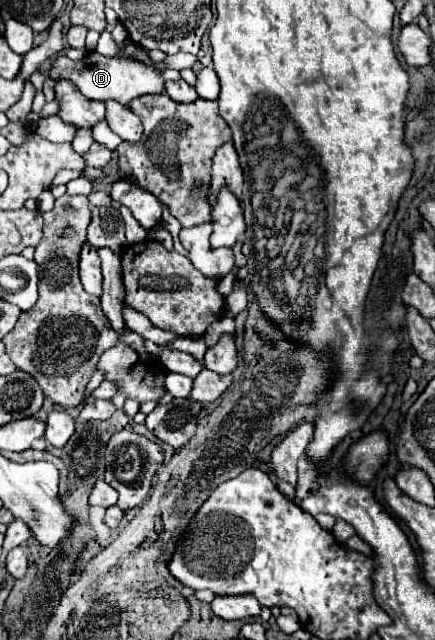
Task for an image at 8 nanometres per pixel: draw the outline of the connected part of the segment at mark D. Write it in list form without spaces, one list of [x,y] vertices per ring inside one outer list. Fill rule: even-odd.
[[[86,52],[86,56],[78,62],[70,60],[66,54],[58,54],[52,62],[49,76],[53,80],[66,78],[74,82],[74,86],[90,100],[116,100],[120,104],[128,104],[130,100],[138,96],[164,92],[164,80],[160,78],[160,70],[144,66],[140,62],[132,62],[132,60],[102,56],[98,52]]]

